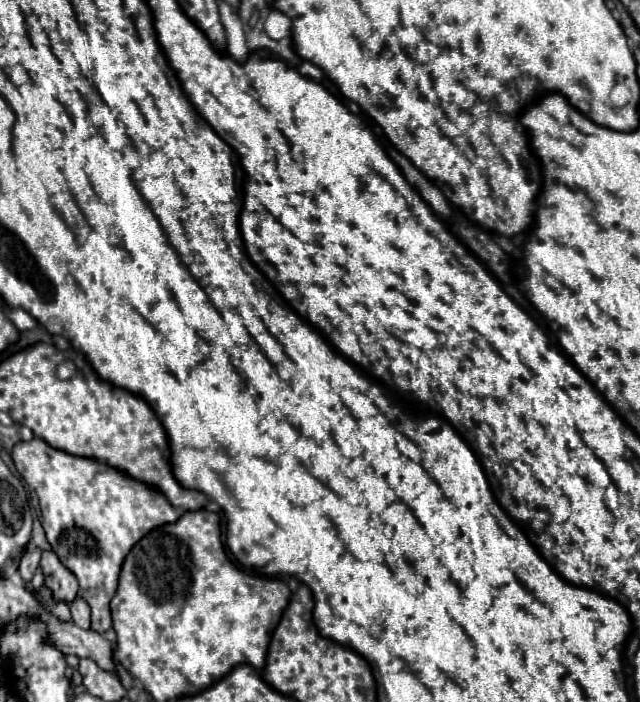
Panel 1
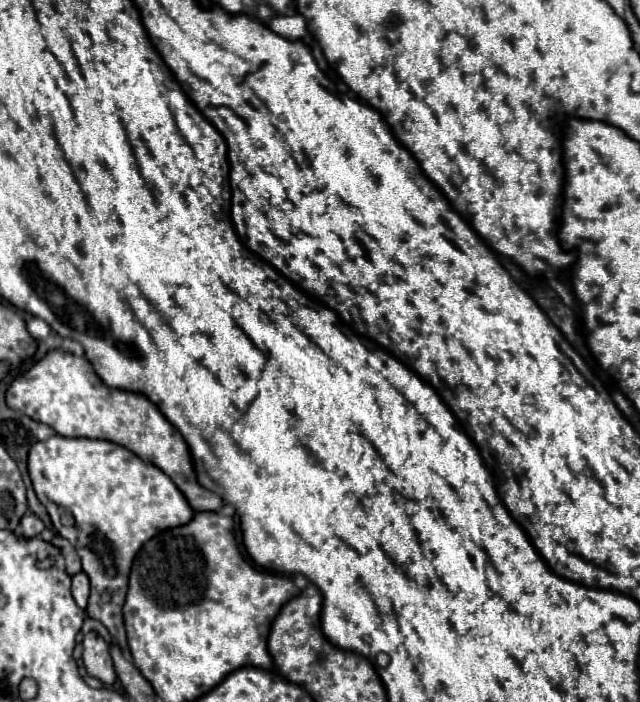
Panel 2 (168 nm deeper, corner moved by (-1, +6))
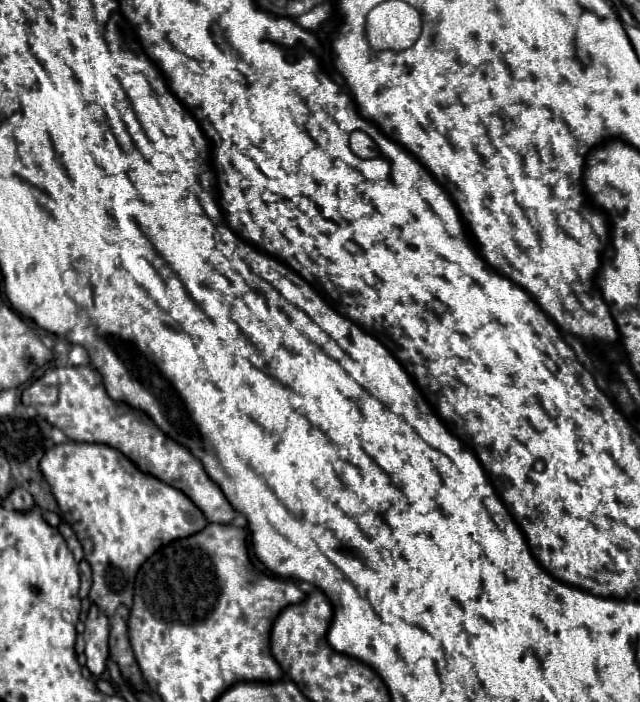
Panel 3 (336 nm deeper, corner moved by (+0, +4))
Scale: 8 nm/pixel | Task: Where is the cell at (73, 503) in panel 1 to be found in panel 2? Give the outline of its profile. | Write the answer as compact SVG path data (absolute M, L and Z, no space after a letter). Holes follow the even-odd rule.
M52 436L44 442L36 442L28 454L28 472L38 500L46 506L58 534L68 538L82 560L82 570L90 578L90 600L86 614L100 620L116 644L126 650L126 632L122 620L122 606L128 592L128 576L134 556L140 548L158 532L184 526L196 514L176 484L154 464L146 464L134 452L108 440L90 438L64 438Z

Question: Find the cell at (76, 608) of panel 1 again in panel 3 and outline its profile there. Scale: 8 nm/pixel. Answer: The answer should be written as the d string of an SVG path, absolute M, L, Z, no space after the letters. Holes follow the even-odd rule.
M85 560L79 562L79 576L81 576L81 590L79 590L79 596L85 598L91 590L91 568Z

